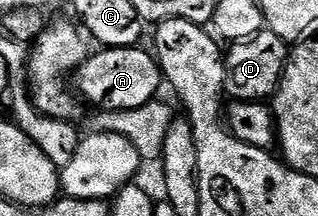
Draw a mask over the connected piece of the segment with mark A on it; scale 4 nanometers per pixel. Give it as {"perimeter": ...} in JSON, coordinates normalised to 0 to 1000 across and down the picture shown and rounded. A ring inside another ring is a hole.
{"perimeter":[[[321,222],[318,245],[270,259],[267,287],[245,310],[236,343],[236,412],[258,454],[270,449],[308,509],[418,505],[450,495],[497,444],[494,407],[513,394],[513,343],[494,269],[478,241],[453,245],[453,222],[412,227]]]}

